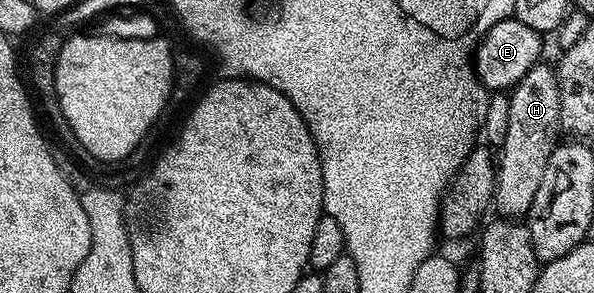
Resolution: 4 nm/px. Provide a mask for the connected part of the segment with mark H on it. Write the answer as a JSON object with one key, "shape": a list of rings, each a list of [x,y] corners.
{"shape":[[[545,62],[537,63],[511,90],[510,121],[507,122],[505,139],[499,144],[499,167],[495,185],[495,208],[502,217],[521,218],[535,202],[543,170],[551,158],[561,128],[561,95],[556,67],[548,68]]]}

